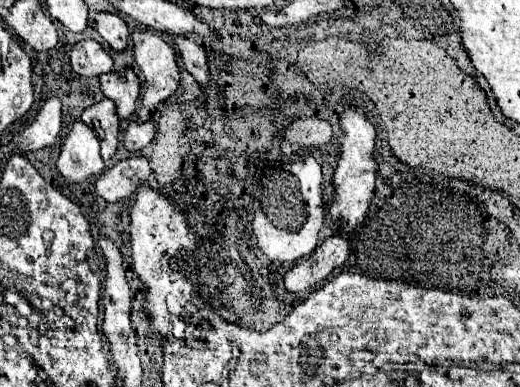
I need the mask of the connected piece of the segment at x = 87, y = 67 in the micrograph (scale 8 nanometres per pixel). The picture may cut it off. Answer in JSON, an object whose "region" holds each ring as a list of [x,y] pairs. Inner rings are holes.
{"region":[[[92,39],[78,41],[70,51],[72,69],[82,77],[100,77],[104,73],[110,73],[114,67],[114,61],[110,53]]]}

